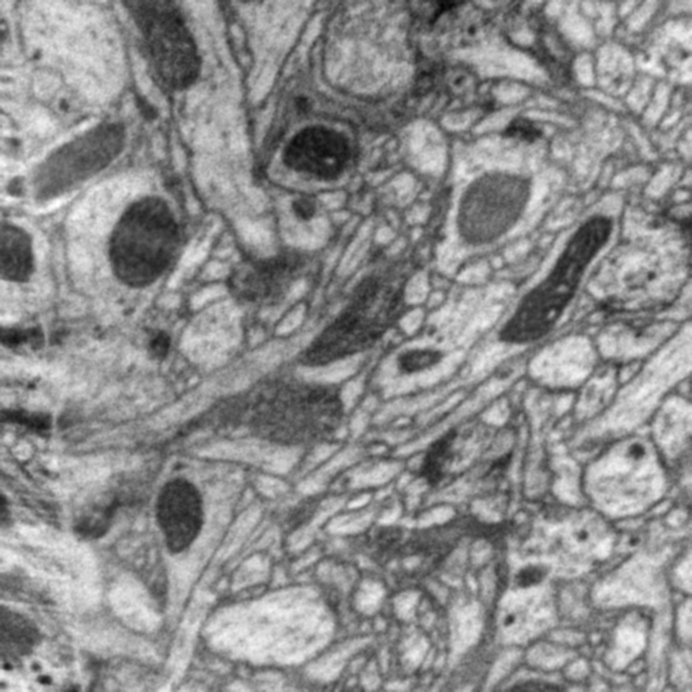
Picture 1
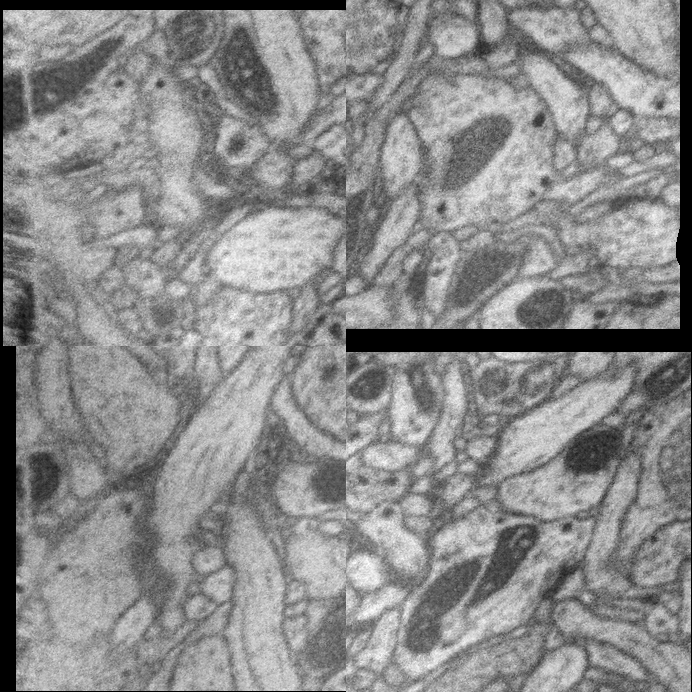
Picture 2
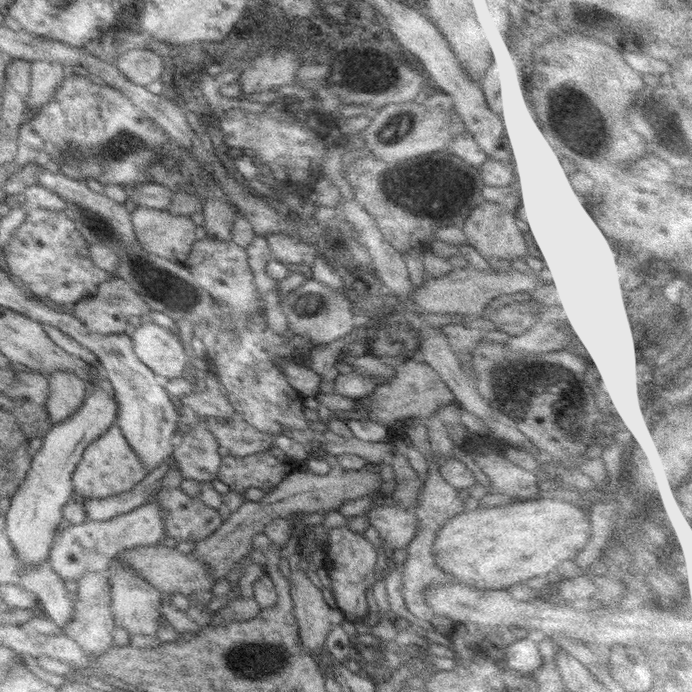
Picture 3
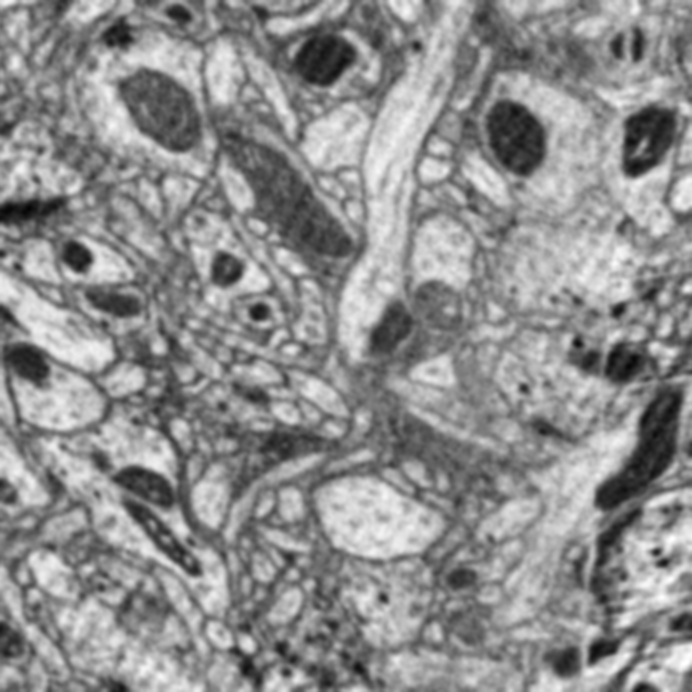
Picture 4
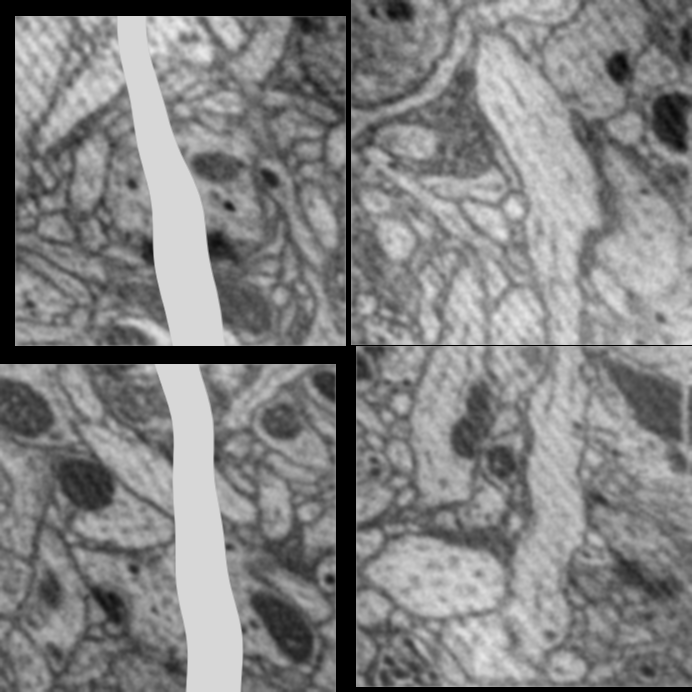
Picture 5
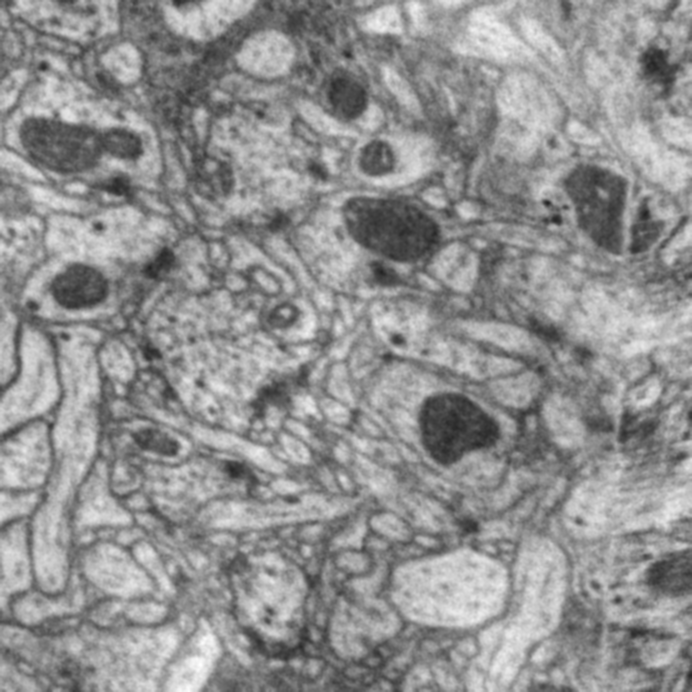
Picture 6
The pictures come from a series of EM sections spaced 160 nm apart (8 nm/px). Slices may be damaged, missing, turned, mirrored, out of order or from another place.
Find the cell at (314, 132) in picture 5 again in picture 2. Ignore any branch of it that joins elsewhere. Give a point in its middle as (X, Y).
(490, 146)

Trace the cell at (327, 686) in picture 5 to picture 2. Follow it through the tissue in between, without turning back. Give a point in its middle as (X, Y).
(378, 654)

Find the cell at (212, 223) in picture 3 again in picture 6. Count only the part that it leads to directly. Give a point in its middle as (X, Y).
(272, 170)

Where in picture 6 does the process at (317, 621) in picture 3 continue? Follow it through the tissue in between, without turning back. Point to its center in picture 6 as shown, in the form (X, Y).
(187, 677)

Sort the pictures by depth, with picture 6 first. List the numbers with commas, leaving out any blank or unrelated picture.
6, 3, 1, 4, 2, 5

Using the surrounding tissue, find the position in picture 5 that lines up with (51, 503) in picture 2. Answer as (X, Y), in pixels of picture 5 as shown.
(667, 139)

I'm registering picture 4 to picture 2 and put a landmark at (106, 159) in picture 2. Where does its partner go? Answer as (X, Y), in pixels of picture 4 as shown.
(523, 430)

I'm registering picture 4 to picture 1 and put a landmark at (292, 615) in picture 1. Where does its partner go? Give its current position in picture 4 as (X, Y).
(376, 513)

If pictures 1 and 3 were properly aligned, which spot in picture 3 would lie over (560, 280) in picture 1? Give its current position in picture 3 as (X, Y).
(137, 259)

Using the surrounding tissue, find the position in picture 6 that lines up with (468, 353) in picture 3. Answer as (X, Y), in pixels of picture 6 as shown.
(412, 396)

